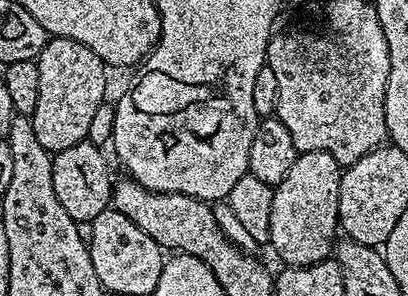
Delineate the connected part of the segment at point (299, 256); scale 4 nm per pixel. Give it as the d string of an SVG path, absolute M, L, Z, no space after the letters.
M303 151L288 169L288 177L273 188L269 246L292 267L307 267L331 258L340 235L338 202L343 168L323 151Z

